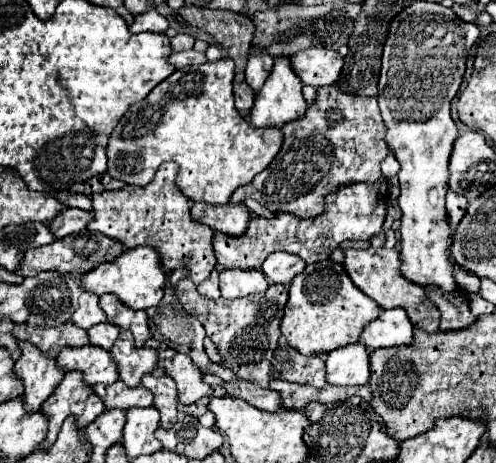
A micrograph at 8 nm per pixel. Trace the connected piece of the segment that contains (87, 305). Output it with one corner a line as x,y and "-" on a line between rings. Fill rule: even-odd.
82,293
80,295
80,305
78,309
74,311
74,315
70,317
70,321
82,329
90,329
92,325
98,325
98,323
104,323
106,321
106,315
102,313
100,305
98,305
98,295
94,293

